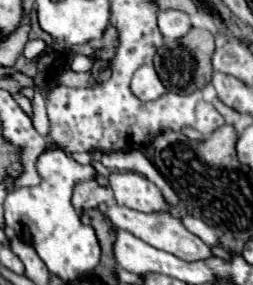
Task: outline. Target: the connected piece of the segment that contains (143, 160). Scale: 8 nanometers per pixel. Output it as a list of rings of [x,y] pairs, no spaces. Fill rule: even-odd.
[[[116,150],[116,152],[104,152],[100,160],[106,168],[118,168],[118,170],[132,170],[142,172],[148,180],[152,180],[168,202],[178,202],[174,190],[168,186],[168,182],[160,176],[160,172],[148,162],[148,158],[140,150]]]

